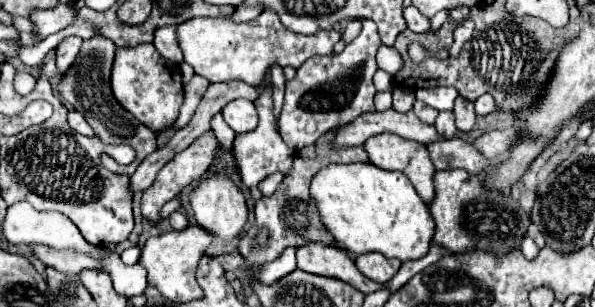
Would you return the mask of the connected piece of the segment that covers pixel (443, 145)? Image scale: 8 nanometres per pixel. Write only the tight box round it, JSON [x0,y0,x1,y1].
[428,138,488,174]

